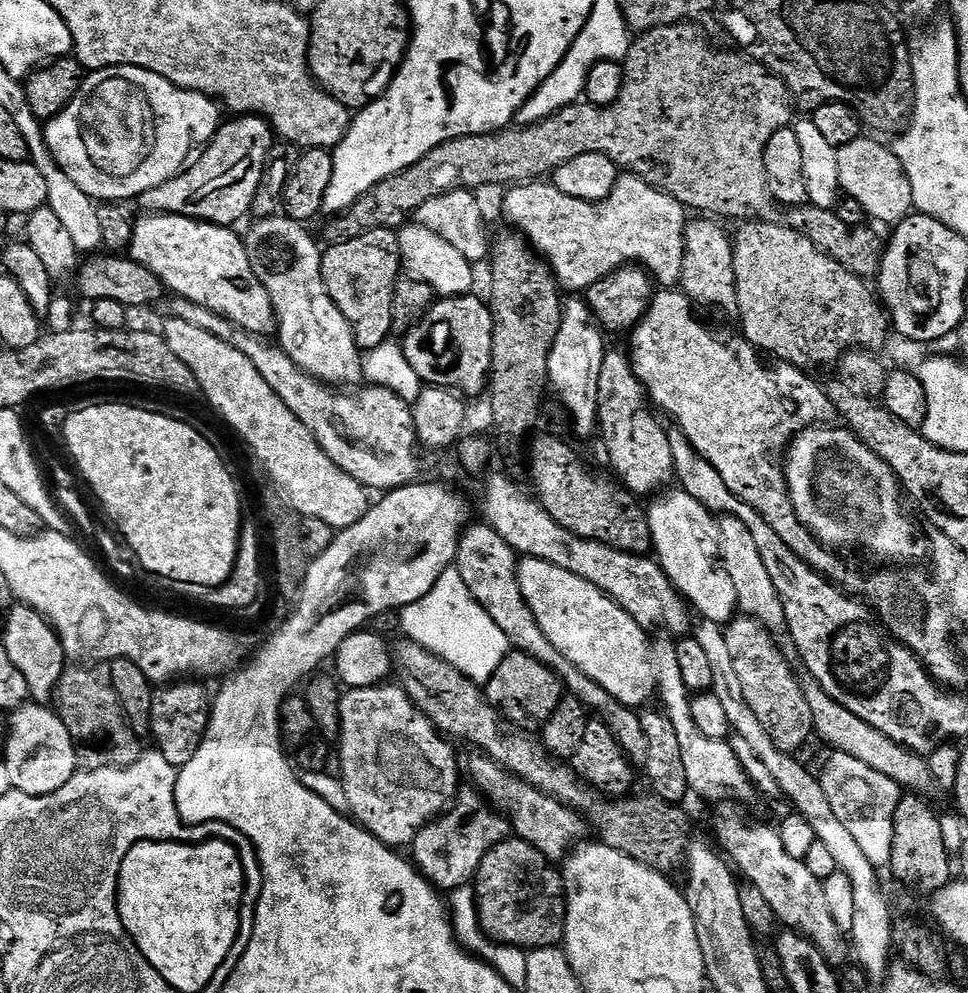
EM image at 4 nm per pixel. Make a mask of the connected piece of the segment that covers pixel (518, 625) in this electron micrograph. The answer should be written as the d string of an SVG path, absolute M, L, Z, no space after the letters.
M480 522L471 527L469 525L461 535L459 550L457 552L456 567L464 578L466 586L473 594L477 603L485 609L500 628L504 630L509 643L517 650L529 653L538 658L544 665L563 681L565 689L572 693L576 699L582 701L585 707L593 711L598 710L605 718L605 725L616 736L623 751L628 758L636 764L645 763L648 759L649 742L644 722L638 718L639 713L617 702L613 696L594 682L591 675L579 665L570 662L568 656L553 646L545 636L545 632L534 618L525 596L521 592L520 579L517 577L519 568L518 554L510 547L508 542L486 522Z

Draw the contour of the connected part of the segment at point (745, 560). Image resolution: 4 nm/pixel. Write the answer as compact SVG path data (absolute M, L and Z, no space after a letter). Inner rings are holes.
M721 515L718 523L720 528L718 555L734 581L739 607L747 615L754 616L763 622L768 628L783 629L785 627L784 603L776 589L776 584L771 580L769 564L763 560L754 536L750 534L746 525L734 515Z

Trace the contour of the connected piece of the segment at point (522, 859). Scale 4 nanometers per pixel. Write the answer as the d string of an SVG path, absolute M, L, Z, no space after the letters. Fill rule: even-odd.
M506 838L486 858L476 871L474 881L476 909L480 927L489 941L523 950L555 948L564 939L564 923L568 913L568 898L564 895L564 878L561 869L542 853L519 838Z

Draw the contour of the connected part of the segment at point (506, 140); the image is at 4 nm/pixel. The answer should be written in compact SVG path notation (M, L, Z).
M685 22L682 24L667 24L666 26L658 26L649 32L639 33L631 41L628 53L622 61L624 70L624 81L622 82L622 90L619 98L612 104L607 104L604 108L597 104L587 102L577 102L566 106L564 109L558 110L550 117L538 121L536 124L526 125L524 127L509 126L499 132L487 132L486 134L474 134L473 136L463 136L462 138L454 138L450 142L446 142L442 146L438 146L434 150L430 150L430 154L426 154L418 162L414 162L414 166L410 166L406 170L402 170L398 174L394 174L390 178L386 178L382 182L378 182L378 186L374 186L366 194L362 194L362 198L358 198L358 202L354 202L354 206L350 206L347 211L333 215L332 220L325 230L324 236L328 239L329 245L341 244L342 242L350 242L354 238L362 238L362 234L370 234L374 230L382 230L390 228L399 230L409 223L410 218L415 217L418 206L422 206L426 202L430 202L430 198L438 198L447 192L458 192L461 190L481 190L480 188L488 188L491 184L504 184L503 186L515 186L521 182L539 181L541 178L547 177L546 174L555 173L566 162L570 162L570 158L578 158L578 154L606 154L606 158L610 158L616 163L617 169L623 170L625 173L633 176L641 176L650 186L659 188L660 191L670 194L679 204L683 204L685 209L692 210L697 208L697 213L711 214L716 218L724 218L720 216L729 216L735 222L767 222L769 224L782 223L785 228L793 228L798 230L798 234L802 234L806 238L810 238L810 242L814 242L814 246L818 246L818 250L822 250L830 258L834 258L842 266L846 266L846 270L850 270L855 276L861 278L875 277L880 271L880 259L884 256L885 241L880 240L880 236L870 226L856 227L854 225L846 225L838 218L835 211L816 208L813 206L788 206L783 209L784 217L780 217L782 212L781 205L772 199L772 192L768 189L768 175L766 174L766 166L764 165L764 151L768 148L770 138L774 138L774 134L778 134L778 130L789 127L793 123L792 108L794 109L794 101L792 92L780 79L769 70L769 68L752 59L751 55L741 54L739 51L719 52L714 45L708 41L709 33L701 28L698 24Z

